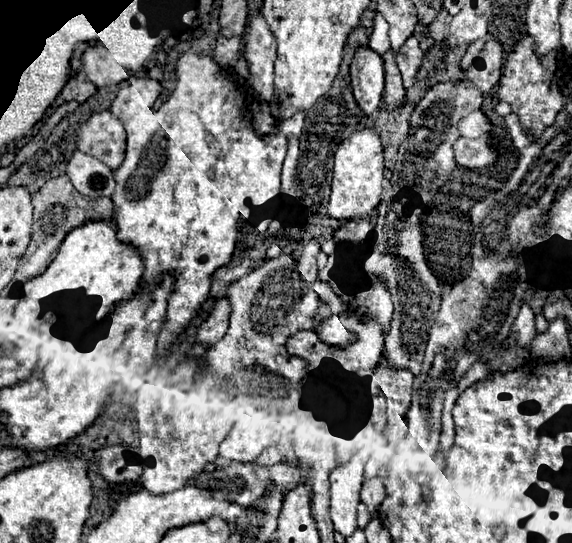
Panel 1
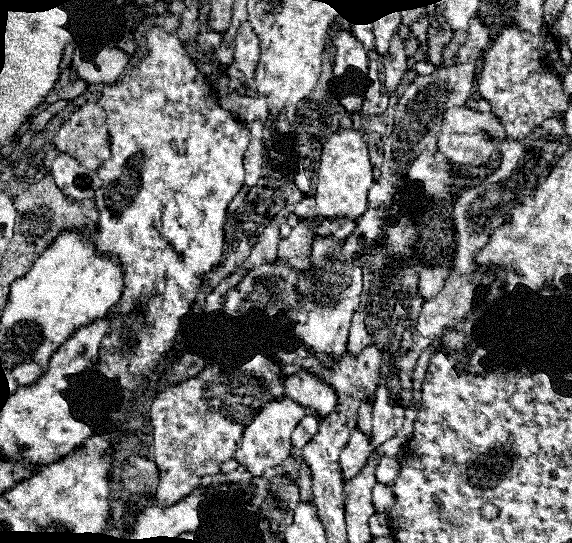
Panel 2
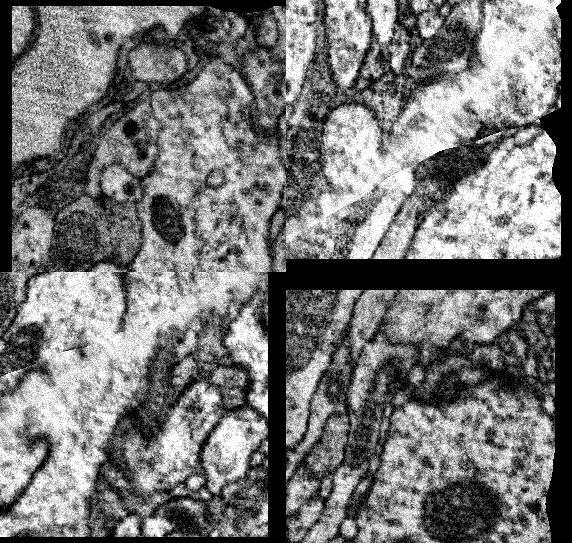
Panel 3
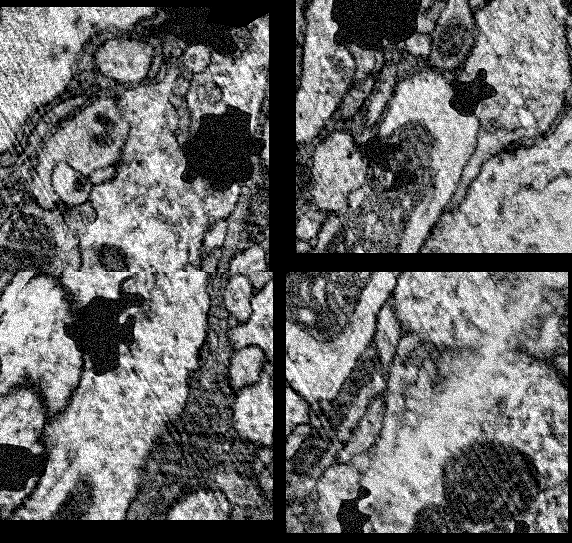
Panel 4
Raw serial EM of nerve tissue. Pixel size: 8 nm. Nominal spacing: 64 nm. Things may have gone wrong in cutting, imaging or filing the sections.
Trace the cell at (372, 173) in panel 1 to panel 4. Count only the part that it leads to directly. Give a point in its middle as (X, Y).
(337, 169)

